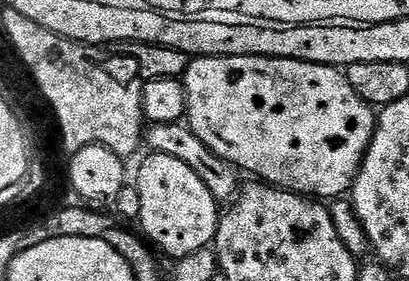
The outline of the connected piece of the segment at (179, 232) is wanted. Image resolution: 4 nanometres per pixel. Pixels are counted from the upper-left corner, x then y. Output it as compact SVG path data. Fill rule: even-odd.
M161 152L148 154L140 164L140 173L134 177L134 183L142 198L139 227L144 227L145 234L166 255L171 258L189 256L215 241L218 202L210 194L206 182L202 182L186 162Z

